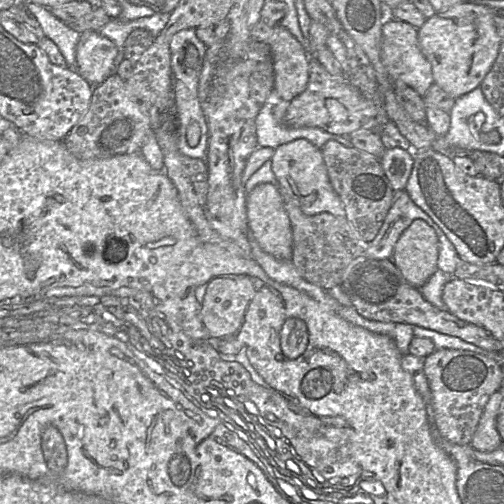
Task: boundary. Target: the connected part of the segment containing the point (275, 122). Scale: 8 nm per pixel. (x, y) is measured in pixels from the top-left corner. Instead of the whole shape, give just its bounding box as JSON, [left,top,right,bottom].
[256,90,352,149]

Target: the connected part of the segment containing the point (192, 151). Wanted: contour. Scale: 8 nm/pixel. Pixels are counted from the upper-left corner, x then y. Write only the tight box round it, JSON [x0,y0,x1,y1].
[170,29,208,159]

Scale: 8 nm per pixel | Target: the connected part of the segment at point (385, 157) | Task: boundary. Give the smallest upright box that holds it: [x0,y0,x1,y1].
[380,147,414,190]

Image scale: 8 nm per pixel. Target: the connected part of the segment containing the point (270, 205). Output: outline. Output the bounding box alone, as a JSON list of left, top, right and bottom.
[246,183,292,260]

